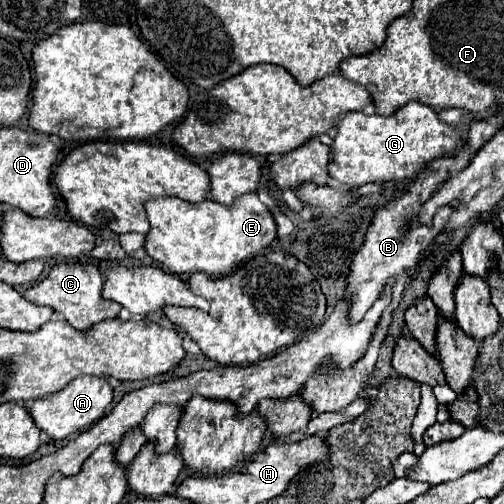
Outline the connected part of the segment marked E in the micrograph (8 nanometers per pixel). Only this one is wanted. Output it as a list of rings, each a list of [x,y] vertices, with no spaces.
[[[255,192],[241,196],[231,208],[213,200],[193,204],[173,196],[149,200],[145,208],[151,222],[145,250],[173,274],[203,272],[209,276],[229,276],[237,264],[251,260],[277,240],[273,212]]]

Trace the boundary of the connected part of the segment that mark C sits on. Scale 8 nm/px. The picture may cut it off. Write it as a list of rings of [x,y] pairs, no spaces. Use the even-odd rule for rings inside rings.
[[[59,264],[49,272],[49,276],[45,280],[41,280],[37,286],[29,288],[23,296],[29,302],[55,308],[59,314],[65,316],[65,320],[69,324],[73,324],[77,330],[85,332],[85,330],[91,330],[101,320],[117,318],[121,312],[121,304],[101,296],[103,284],[105,284],[105,278],[99,272],[99,268],[93,264],[85,264],[85,266],[83,264]]]

